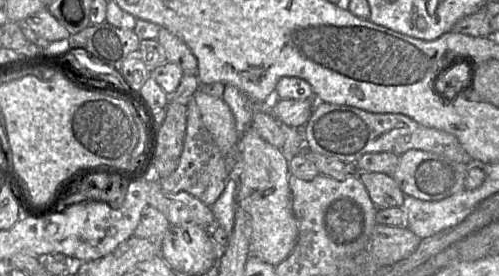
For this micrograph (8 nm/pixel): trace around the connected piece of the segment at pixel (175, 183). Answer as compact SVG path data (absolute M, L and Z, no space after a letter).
M192 97L187 104L186 134L179 164L167 177L158 179L161 187L168 192L187 192L208 206L220 197L229 179L229 164L222 155L212 135L205 127L198 105Z

